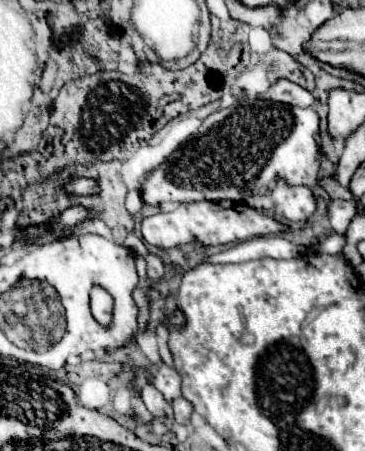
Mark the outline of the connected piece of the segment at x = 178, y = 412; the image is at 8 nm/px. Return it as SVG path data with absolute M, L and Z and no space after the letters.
M178 397L172 401L174 407L174 417L180 425L190 425L190 415L192 415L192 403L184 397Z

